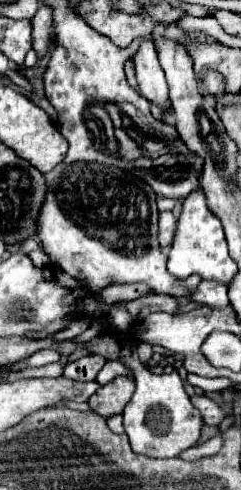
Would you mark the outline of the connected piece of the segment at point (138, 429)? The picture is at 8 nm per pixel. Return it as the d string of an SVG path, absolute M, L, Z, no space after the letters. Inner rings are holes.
M127 343L125 347L121 347L121 355L119 359L127 365L131 365L133 369L133 377L135 377L135 393L131 397L131 401L127 403L125 411L123 411L123 425L125 425L125 433L129 437L131 449L135 453L143 453L147 457L161 457L161 459L169 459L169 457L177 457L181 451L193 447L199 437L201 437L201 427L203 427L203 417L199 417L199 411L193 407L183 381L179 377L177 371L171 373L161 373L155 375L151 373L137 357L135 345ZM151 405L165 405L165 433L153 433L153 429L147 425L147 415Z

